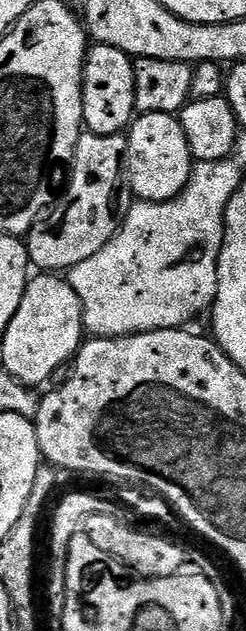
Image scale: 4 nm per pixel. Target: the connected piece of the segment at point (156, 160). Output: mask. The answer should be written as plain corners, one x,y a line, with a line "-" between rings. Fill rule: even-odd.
166,113
141,114
131,124
127,137
128,185
133,196
146,203
161,203
178,197
188,183
194,166
192,150
179,118

